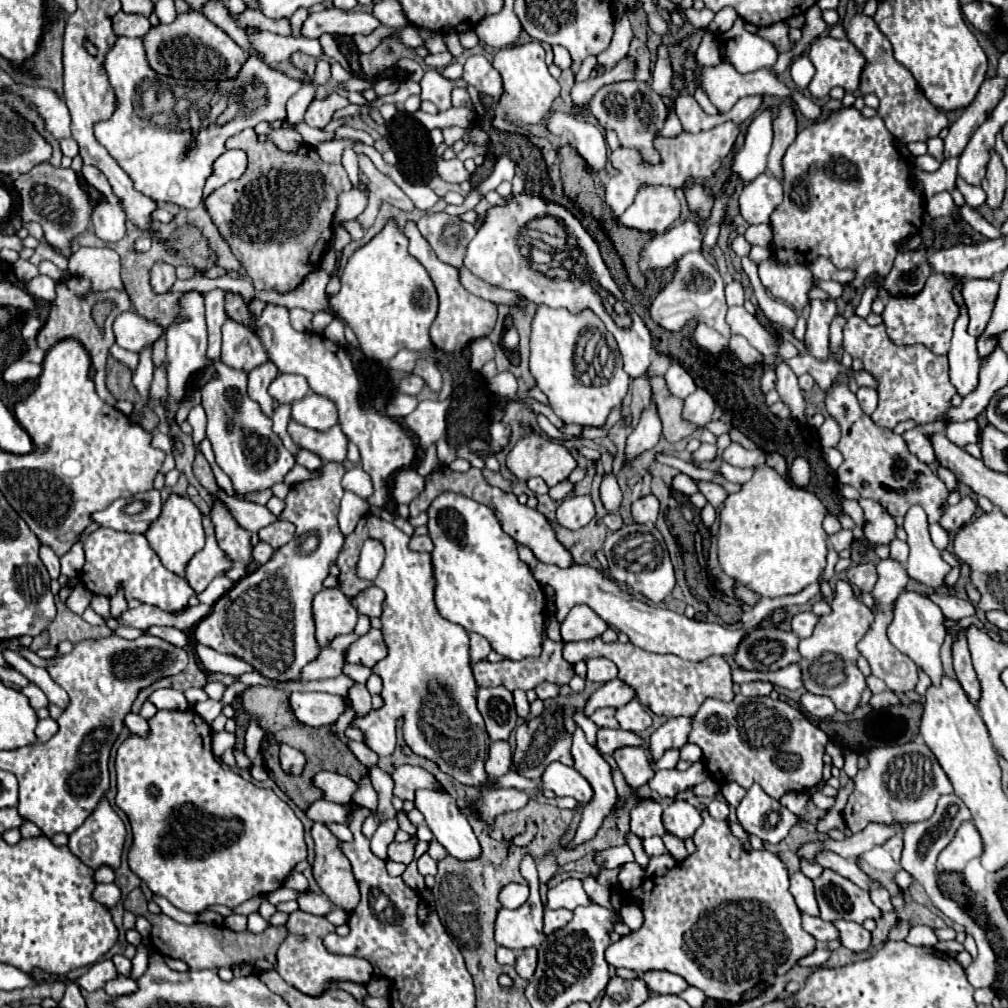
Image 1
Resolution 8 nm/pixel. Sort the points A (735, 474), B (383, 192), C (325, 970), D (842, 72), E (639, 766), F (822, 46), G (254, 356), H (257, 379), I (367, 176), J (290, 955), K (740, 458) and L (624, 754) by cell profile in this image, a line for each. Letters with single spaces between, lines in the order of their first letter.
A
B I
C J
D F
E L
G
H
K

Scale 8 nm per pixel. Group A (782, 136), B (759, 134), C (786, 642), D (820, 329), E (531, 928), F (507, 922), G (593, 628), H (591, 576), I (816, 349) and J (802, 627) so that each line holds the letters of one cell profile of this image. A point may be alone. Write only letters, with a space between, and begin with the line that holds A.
A
B
C
D I
E F
G
H
J

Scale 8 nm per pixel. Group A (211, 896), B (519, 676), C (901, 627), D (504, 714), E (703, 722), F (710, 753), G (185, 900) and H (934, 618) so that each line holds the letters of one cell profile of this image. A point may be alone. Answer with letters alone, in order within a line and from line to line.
A G
B
C H
D
E F

